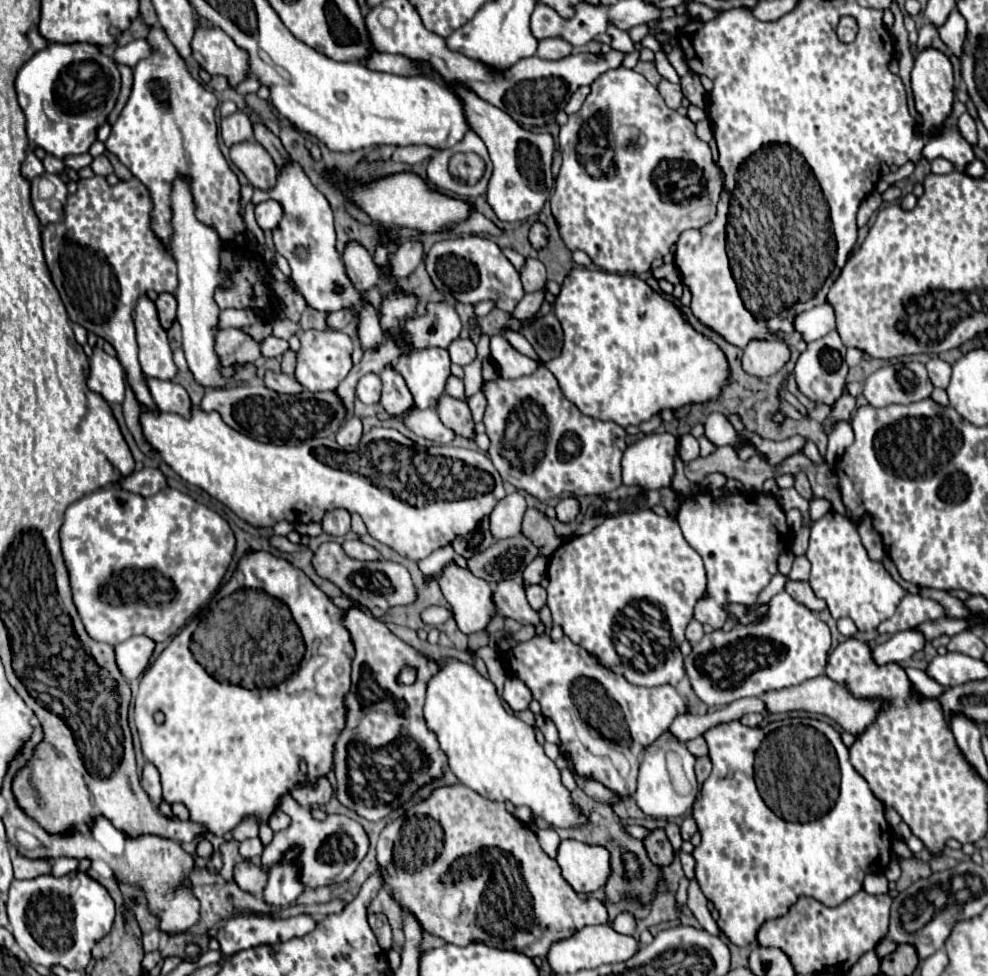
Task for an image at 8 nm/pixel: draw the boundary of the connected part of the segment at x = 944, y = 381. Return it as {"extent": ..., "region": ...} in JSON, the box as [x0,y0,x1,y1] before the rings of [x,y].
{"extent":[927,357,951,389],"region":[[[933,357],[927,363],[927,371],[929,371],[929,379],[933,381],[935,387],[945,389],[949,385],[949,379],[951,379],[951,365],[949,363],[941,361],[939,357]]]}

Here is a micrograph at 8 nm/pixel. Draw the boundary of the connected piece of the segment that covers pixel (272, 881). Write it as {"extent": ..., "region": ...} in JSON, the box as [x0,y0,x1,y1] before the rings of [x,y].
{"extent":[263,851,303,907],"region":[[[297,851],[287,853],[285,863],[275,865],[269,871],[267,877],[267,885],[263,889],[263,899],[267,905],[273,907],[289,907],[301,893],[303,893],[303,885],[301,881],[297,881],[297,865],[293,863]]]}

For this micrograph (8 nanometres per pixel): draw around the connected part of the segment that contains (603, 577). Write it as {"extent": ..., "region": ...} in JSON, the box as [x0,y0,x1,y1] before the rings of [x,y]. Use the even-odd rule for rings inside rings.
{"extent":[547,509,707,687],"region":[[[651,509],[637,511],[637,513],[617,513],[607,515],[603,523],[583,535],[575,537],[569,541],[563,541],[561,547],[551,555],[549,567],[547,567],[547,601],[549,609],[553,613],[553,623],[563,627],[563,633],[583,649],[587,649],[601,665],[611,669],[613,673],[623,675],[629,683],[633,685],[643,685],[643,687],[655,687],[655,685],[677,685],[685,677],[683,669],[683,657],[679,651],[679,645],[685,639],[685,627],[693,619],[693,607],[703,595],[707,587],[707,577],[705,577],[705,567],[703,559],[695,549],[687,545],[687,541],[681,535],[679,523],[673,517],[659,517]],[[635,599],[645,599],[661,613],[665,619],[669,619],[669,631],[671,631],[671,649],[667,657],[653,657],[649,661],[647,671],[637,671],[633,665],[623,665],[621,657],[617,655],[613,647],[613,619],[615,615],[631,601]]]}

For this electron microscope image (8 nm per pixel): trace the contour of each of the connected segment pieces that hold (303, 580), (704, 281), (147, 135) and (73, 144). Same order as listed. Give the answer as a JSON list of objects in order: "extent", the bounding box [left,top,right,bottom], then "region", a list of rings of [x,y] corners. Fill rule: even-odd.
[{"extent":[135,551,353,837],"region":[[[247,551],[239,559],[230,580],[219,588],[214,599],[223,599],[239,589],[254,587],[273,593],[273,597],[283,597],[289,609],[293,609],[293,617],[305,617],[305,637],[309,637],[309,641],[319,641],[319,655],[325,657],[325,663],[315,675],[315,689],[289,695],[285,682],[255,690],[237,689],[237,685],[217,685],[217,681],[213,681],[213,677],[209,677],[209,673],[205,673],[205,669],[201,669],[193,657],[189,657],[191,637],[200,621],[194,618],[179,631],[179,635],[169,643],[169,647],[165,647],[151,669],[143,675],[135,699],[135,725],[139,731],[143,755],[157,767],[161,775],[163,799],[169,805],[183,803],[191,813],[191,821],[205,825],[213,835],[219,837],[235,829],[245,817],[255,817],[257,823],[267,821],[283,795],[305,785],[315,785],[317,779],[327,777],[327,773],[333,771],[333,751],[337,737],[345,729],[345,697],[351,687],[349,675],[353,645],[349,641],[347,629],[341,625],[343,609],[335,607],[331,599],[301,569],[267,551]],[[155,711],[163,711],[163,725],[153,721]],[[299,759],[307,761],[307,773],[299,771]]]},{"extent":[675,207,797,347],"region":[[[717,207],[717,217],[709,221],[707,225],[699,229],[687,229],[681,233],[677,241],[677,251],[675,251],[675,265],[681,273],[683,283],[691,291],[691,311],[693,315],[719,333],[723,339],[727,339],[731,345],[745,347],[753,337],[767,339],[773,331],[791,331],[793,327],[793,317],[797,315],[793,309],[783,309],[781,313],[773,315],[771,319],[761,319],[755,317],[751,311],[741,301],[741,295],[737,293],[737,283],[733,281],[731,269],[729,269],[729,259],[725,251],[725,217],[727,211],[723,207]]]},{"extent":[105,27,245,245],"region":[[[149,27],[145,41],[151,47],[151,55],[141,59],[133,69],[135,83],[131,97],[113,125],[105,147],[153,193],[153,231],[165,245],[169,245],[169,193],[175,177],[191,179],[197,219],[213,225],[223,241],[231,241],[235,233],[245,231],[245,223],[239,217],[239,181],[217,143],[217,99],[191,77],[185,59],[161,27]]]},{"extent":[15,43,121,159],"region":[[[49,43],[43,51],[35,53],[17,73],[15,89],[19,97],[19,105],[27,117],[27,137],[29,143],[35,147],[43,147],[47,153],[63,159],[67,155],[79,155],[87,153],[91,143],[97,139],[97,127],[101,127],[107,121],[107,115],[111,113],[117,95],[119,95],[121,75],[115,65],[115,61],[99,51],[97,45],[89,43],[71,43],[71,45],[59,45]],[[45,103],[51,107],[51,111],[45,111]]]}]

